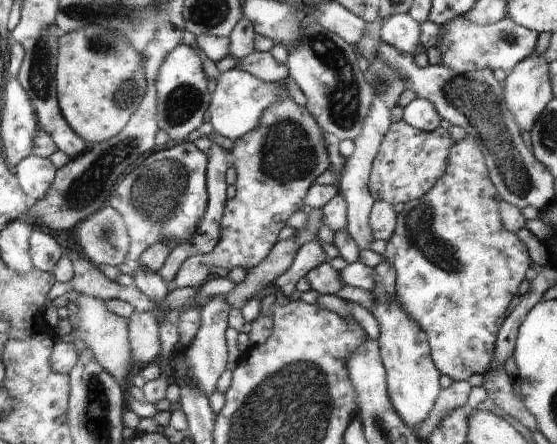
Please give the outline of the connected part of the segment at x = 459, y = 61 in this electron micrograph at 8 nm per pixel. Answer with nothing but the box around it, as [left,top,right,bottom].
[436,16,538,74]

